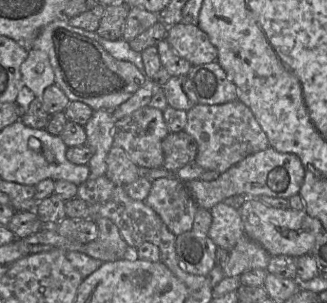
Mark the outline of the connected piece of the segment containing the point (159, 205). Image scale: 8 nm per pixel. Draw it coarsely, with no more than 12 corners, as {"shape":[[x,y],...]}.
{"shape":[[176,176],[152,181],[145,203],[175,236],[198,206]]}

